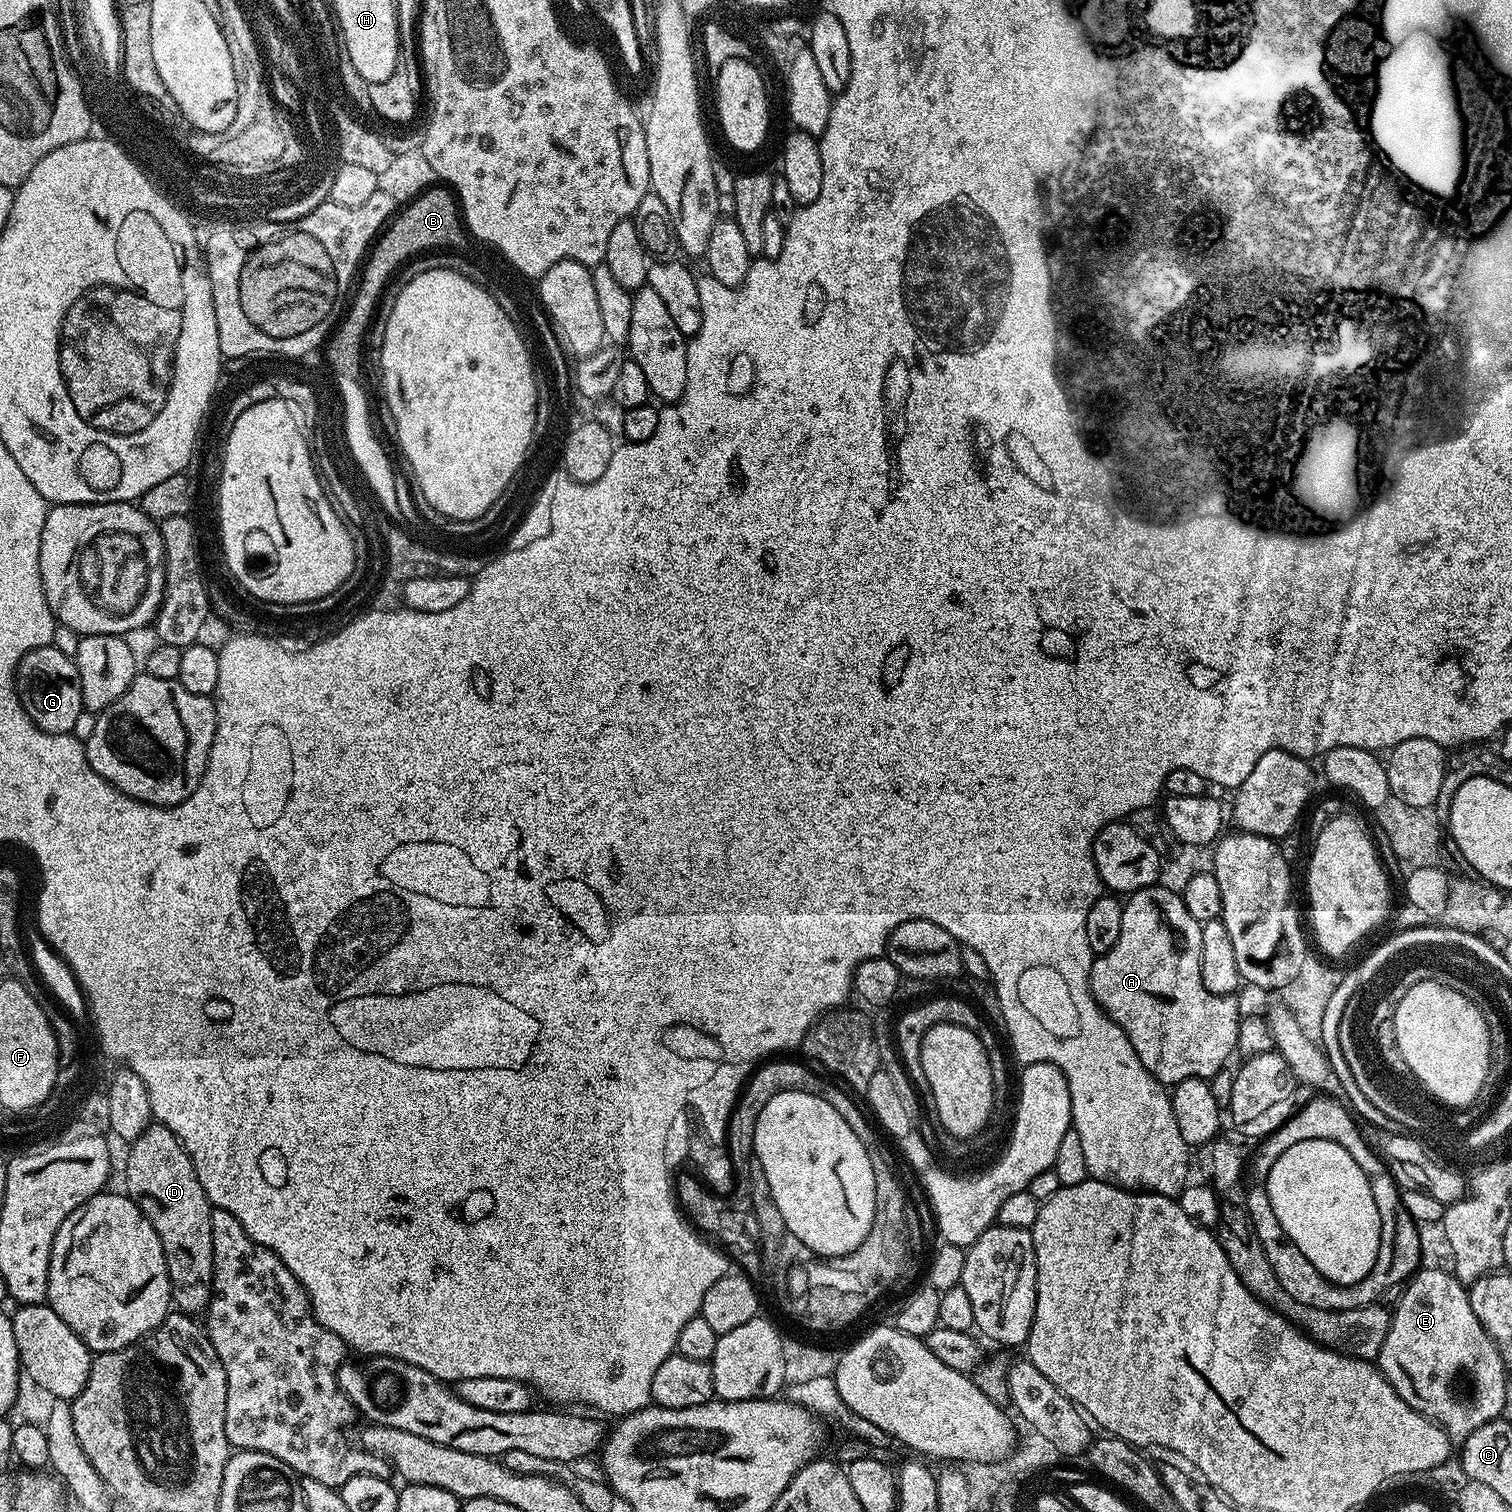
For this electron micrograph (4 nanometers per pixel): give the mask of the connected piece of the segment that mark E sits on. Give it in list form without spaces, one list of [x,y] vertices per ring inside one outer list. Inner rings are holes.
[[[1421,1267],[1407,1281],[1403,1292],[1400,1305],[1392,1312],[1392,1325],[1380,1351],[1378,1367],[1390,1386],[1394,1386],[1396,1393],[1410,1407],[1429,1420],[1435,1420],[1449,1437],[1465,1438],[1483,1423],[1501,1415],[1508,1380],[1504,1372],[1505,1357],[1501,1356],[1500,1348],[1490,1338],[1490,1334],[1486,1334],[1482,1322],[1478,1322],[1468,1301],[1467,1287],[1451,1271]]]

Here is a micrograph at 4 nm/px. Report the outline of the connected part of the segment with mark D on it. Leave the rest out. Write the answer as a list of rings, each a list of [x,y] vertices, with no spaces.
[[[151,1123],[148,1129],[137,1140],[131,1141],[128,1152],[128,1165],[124,1168],[124,1184],[126,1194],[142,1210],[142,1214],[154,1226],[158,1238],[162,1242],[162,1250],[166,1258],[166,1270],[170,1278],[173,1305],[181,1312],[189,1314],[203,1313],[212,1301],[212,1267],[214,1266],[214,1242],[210,1230],[210,1218],[213,1206],[208,1201],[206,1190],[202,1190],[202,1182],[198,1182],[198,1174],[180,1145],[180,1139],[164,1124]]]

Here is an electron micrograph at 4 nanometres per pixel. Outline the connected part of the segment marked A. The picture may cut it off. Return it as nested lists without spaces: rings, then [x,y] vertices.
[[[1160,887],[1143,888],[1142,890],[1131,893],[1123,901],[1122,934],[1118,934],[1118,942],[1114,942],[1114,946],[1110,946],[1110,950],[1099,953],[1092,961],[1092,969],[1090,970],[1090,990],[1092,991],[1092,998],[1099,1004],[1101,1011],[1107,1013],[1113,1022],[1123,1030],[1126,1038],[1130,1038],[1130,1046],[1134,1046],[1138,1058],[1142,1058],[1142,1066],[1146,1066],[1146,1070],[1150,1070],[1150,1074],[1154,1079],[1159,1080],[1161,1084],[1175,1086],[1183,1082],[1186,1078],[1198,1078],[1199,1080],[1211,1081],[1214,1074],[1225,1071],[1227,1064],[1224,1063],[1231,1056],[1234,1056],[1236,1052],[1238,1026],[1240,1025],[1242,1009],[1236,1005],[1236,1002],[1238,1002],[1236,996],[1210,994],[1210,990],[1206,990],[1206,986],[1202,986],[1202,974],[1200,973],[1200,959],[1202,958],[1201,925],[1190,915],[1190,910],[1186,910],[1186,902],[1179,891],[1171,892],[1168,888]]]

